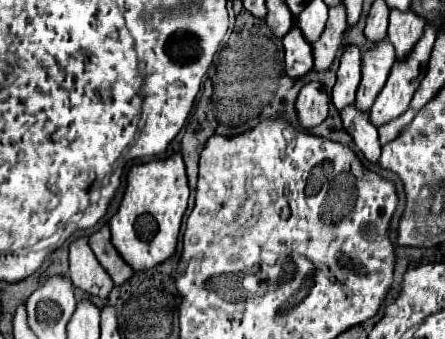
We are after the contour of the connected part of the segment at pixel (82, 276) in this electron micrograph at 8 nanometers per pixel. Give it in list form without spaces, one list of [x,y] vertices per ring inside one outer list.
[[[85,237],[73,241],[71,249],[69,249],[69,279],[73,281],[75,287],[83,289],[85,293],[99,297],[99,299],[107,299],[113,283],[111,277],[103,271],[101,263],[95,259],[89,243]]]

